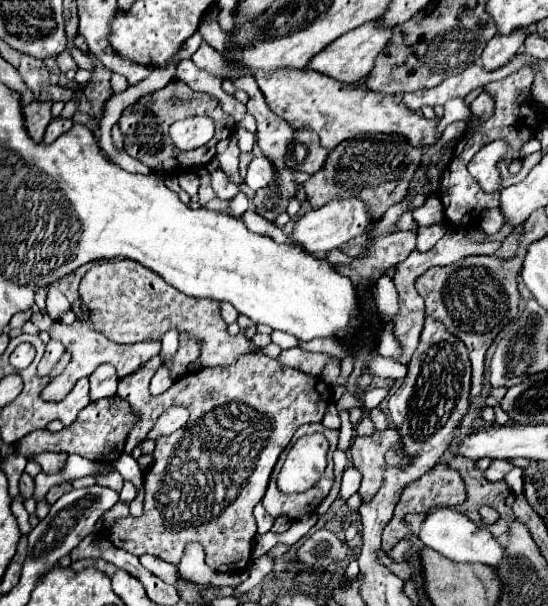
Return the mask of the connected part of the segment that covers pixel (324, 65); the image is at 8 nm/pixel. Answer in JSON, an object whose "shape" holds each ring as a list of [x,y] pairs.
{"shape":[[[374,19],[374,21],[368,21],[352,31],[348,31],[346,35],[342,35],[338,41],[330,43],[324,51],[320,51],[310,63],[306,69],[314,69],[314,71],[320,71],[336,81],[342,81],[342,83],[356,83],[360,81],[364,75],[368,75],[374,67],[374,59],[378,57],[378,53],[382,53],[382,47],[386,47],[388,39],[390,39],[390,31],[392,27],[386,27],[380,19]]]}

